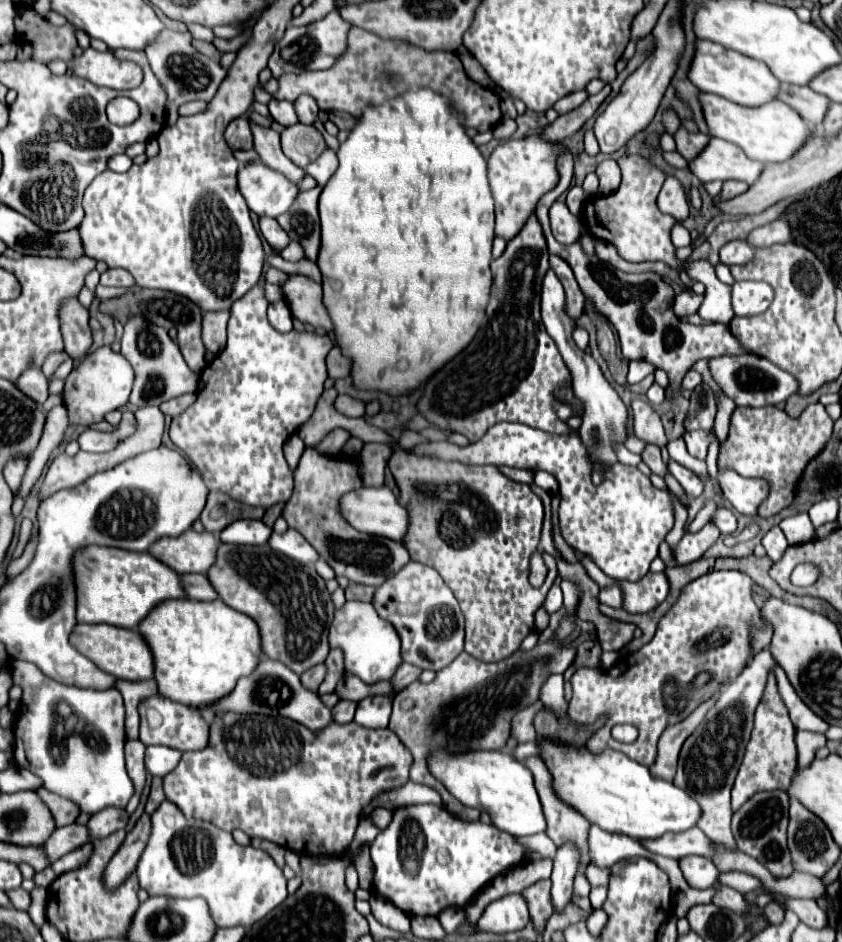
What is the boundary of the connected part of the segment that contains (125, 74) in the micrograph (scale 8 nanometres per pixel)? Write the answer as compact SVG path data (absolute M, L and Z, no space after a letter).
M87 48L71 62L71 68L77 76L97 86L107 86L115 90L135 88L143 80L143 70L135 62L117 60L111 48L107 52Z

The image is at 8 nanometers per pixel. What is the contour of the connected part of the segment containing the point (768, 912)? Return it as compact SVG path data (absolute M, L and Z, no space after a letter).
M771 902L769 906L765 906L763 912L765 912L765 916L767 916L767 920L769 920L771 924L779 924L779 922L783 920L783 914L785 914L783 906L777 904L777 902Z

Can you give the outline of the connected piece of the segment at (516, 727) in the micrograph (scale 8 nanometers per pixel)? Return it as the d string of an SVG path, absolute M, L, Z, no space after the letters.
M539 702L531 704L531 708L523 708L515 720L511 720L511 738L517 742L531 742L537 738L535 728L533 728L533 716L539 712Z

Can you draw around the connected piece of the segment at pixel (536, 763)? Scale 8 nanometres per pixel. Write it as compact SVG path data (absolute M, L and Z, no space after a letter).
M531 756L531 758L527 758L523 764L531 770L531 774L533 774L533 778L535 778L535 788L537 788L537 794L539 794L539 798L541 798L543 812L545 812L545 820L547 820L547 830L545 830L545 834L555 842L557 848L559 848L559 844L567 844L567 840L571 840L571 844L579 844L579 852L583 852L583 864L579 866L579 876L575 876L575 894L579 894L579 896L589 896L591 886L589 886L587 878L583 876L583 870L585 870L585 868L589 866L589 862L591 862L589 844L587 844L589 826L591 826L591 824L589 824L587 820L583 820L583 816L581 816L579 812L575 812L573 808L565 806L565 804L555 796L555 792L551 790L551 774L547 772L547 768L545 768L545 764L543 764L543 760L541 760L539 756Z

